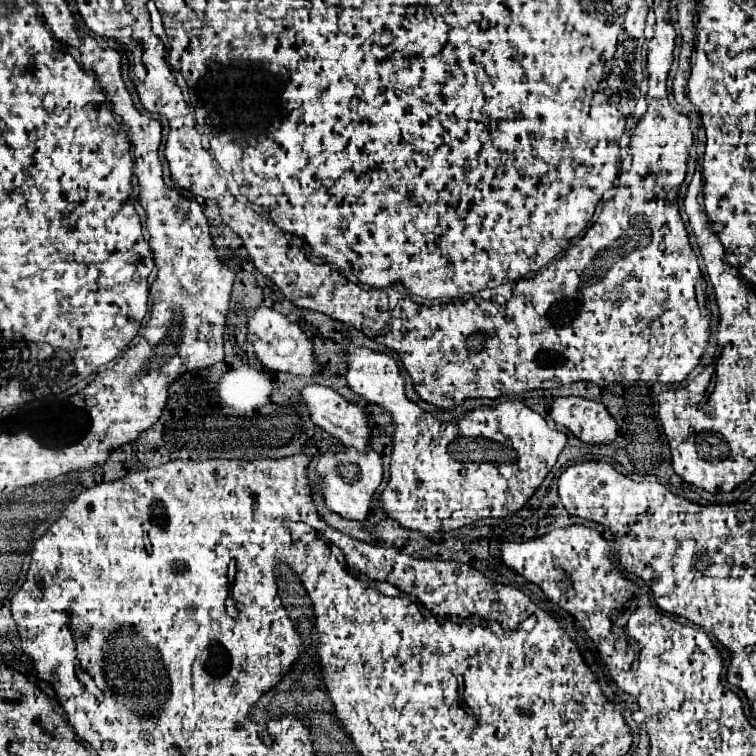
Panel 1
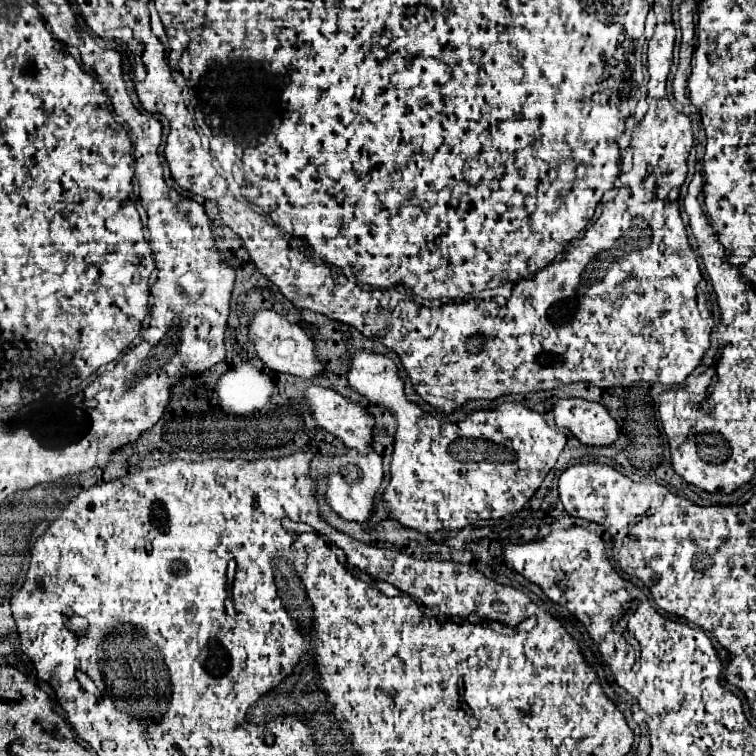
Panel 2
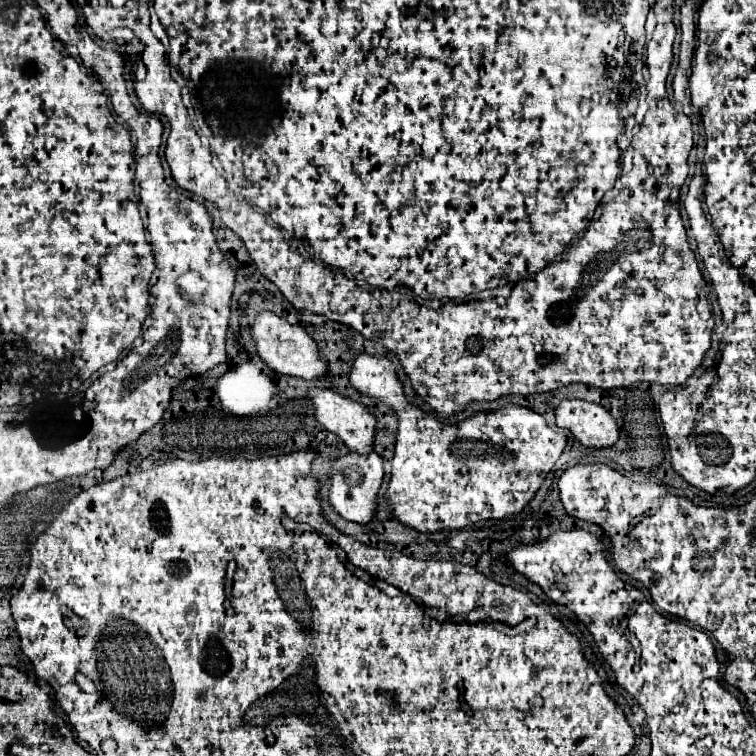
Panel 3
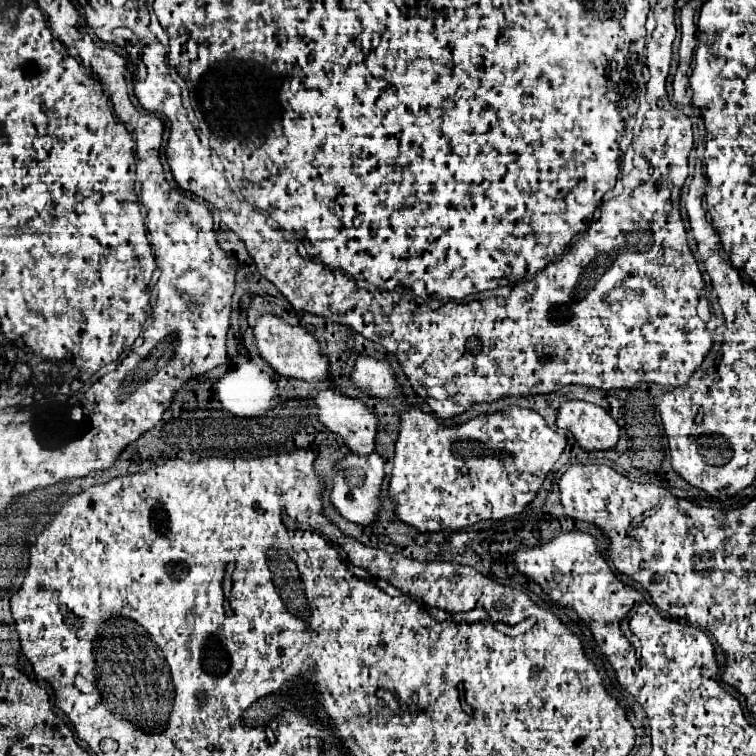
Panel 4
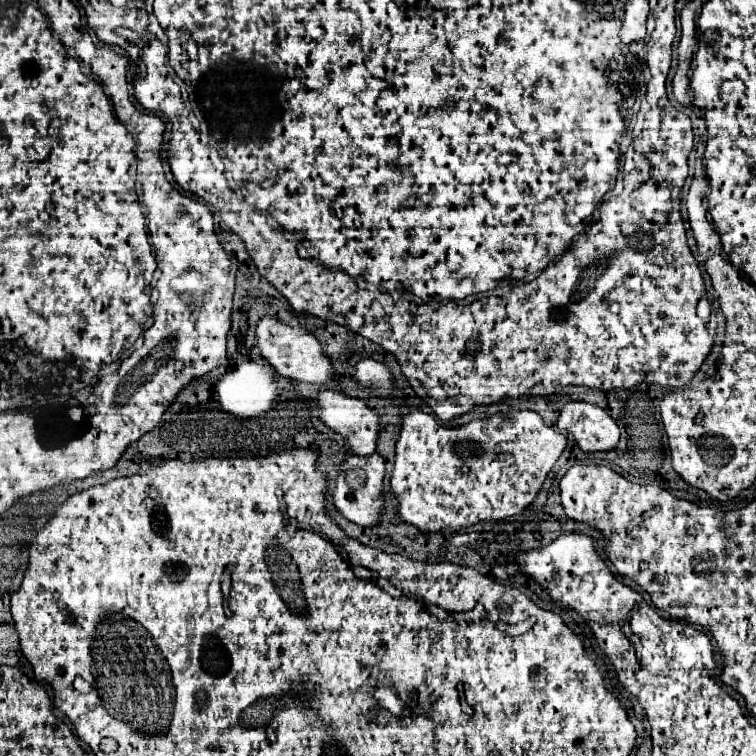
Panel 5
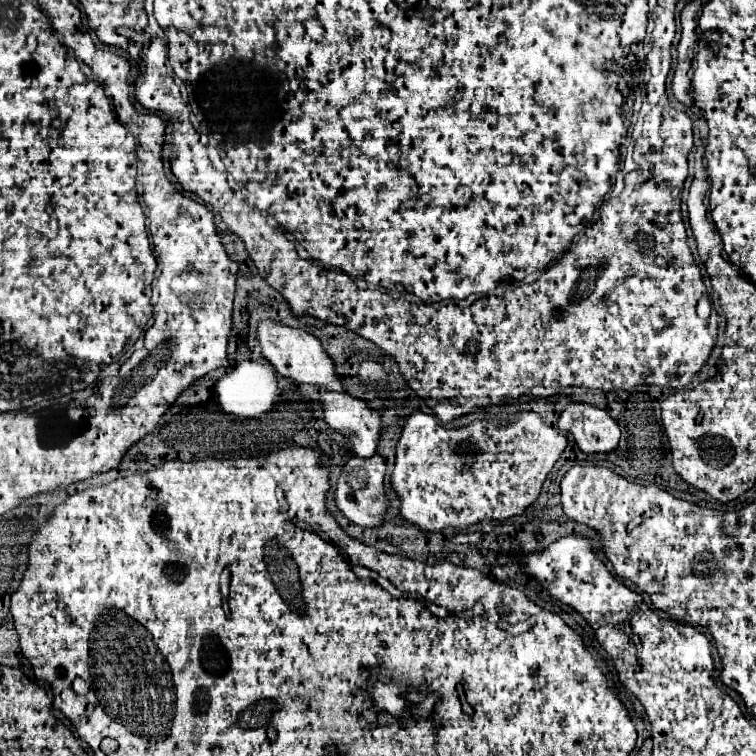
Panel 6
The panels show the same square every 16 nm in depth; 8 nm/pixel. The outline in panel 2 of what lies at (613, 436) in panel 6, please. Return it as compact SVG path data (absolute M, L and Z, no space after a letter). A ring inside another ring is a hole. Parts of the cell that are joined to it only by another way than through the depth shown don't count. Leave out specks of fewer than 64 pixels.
M566 398L554 406L556 426L568 428L584 446L610 446L618 438L616 420L602 404Z

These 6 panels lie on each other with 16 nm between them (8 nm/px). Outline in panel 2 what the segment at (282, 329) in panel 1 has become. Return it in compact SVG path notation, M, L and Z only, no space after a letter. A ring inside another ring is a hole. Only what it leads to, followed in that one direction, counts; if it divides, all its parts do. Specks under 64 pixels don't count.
M272 310L256 312L256 316L250 324L250 340L256 346L258 358L274 372L302 376L302 378L314 378L314 376L324 374L324 370L326 370L326 364L316 354L314 340L298 324L290 324L284 316L276 314Z

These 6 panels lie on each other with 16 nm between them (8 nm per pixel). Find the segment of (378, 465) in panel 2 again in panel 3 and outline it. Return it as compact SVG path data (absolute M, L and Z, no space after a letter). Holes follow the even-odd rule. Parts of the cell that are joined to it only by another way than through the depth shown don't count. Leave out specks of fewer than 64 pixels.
M348 452L346 456L332 462L332 470L334 470L334 478L332 478L332 488L328 492L332 508L342 518L358 522L358 524L368 524L370 520L374 520L376 508L378 508L376 498L378 498L378 490L382 484L382 476L384 476L382 458L376 452L372 452L368 456Z

